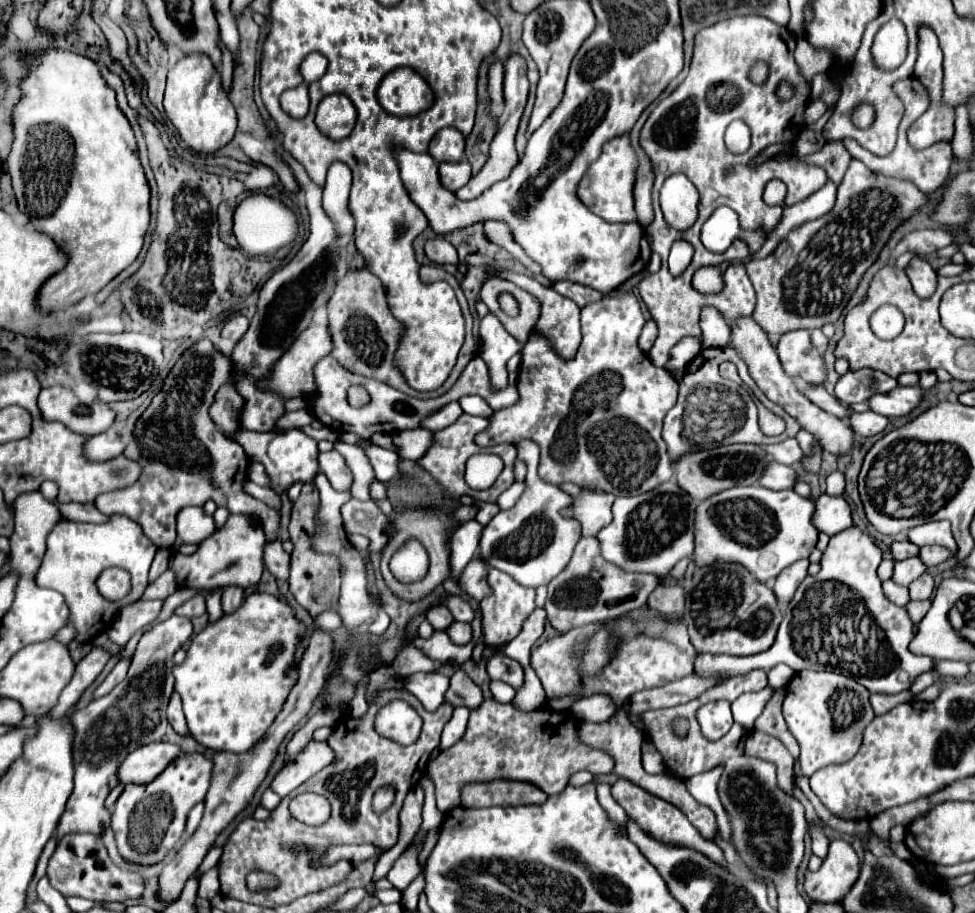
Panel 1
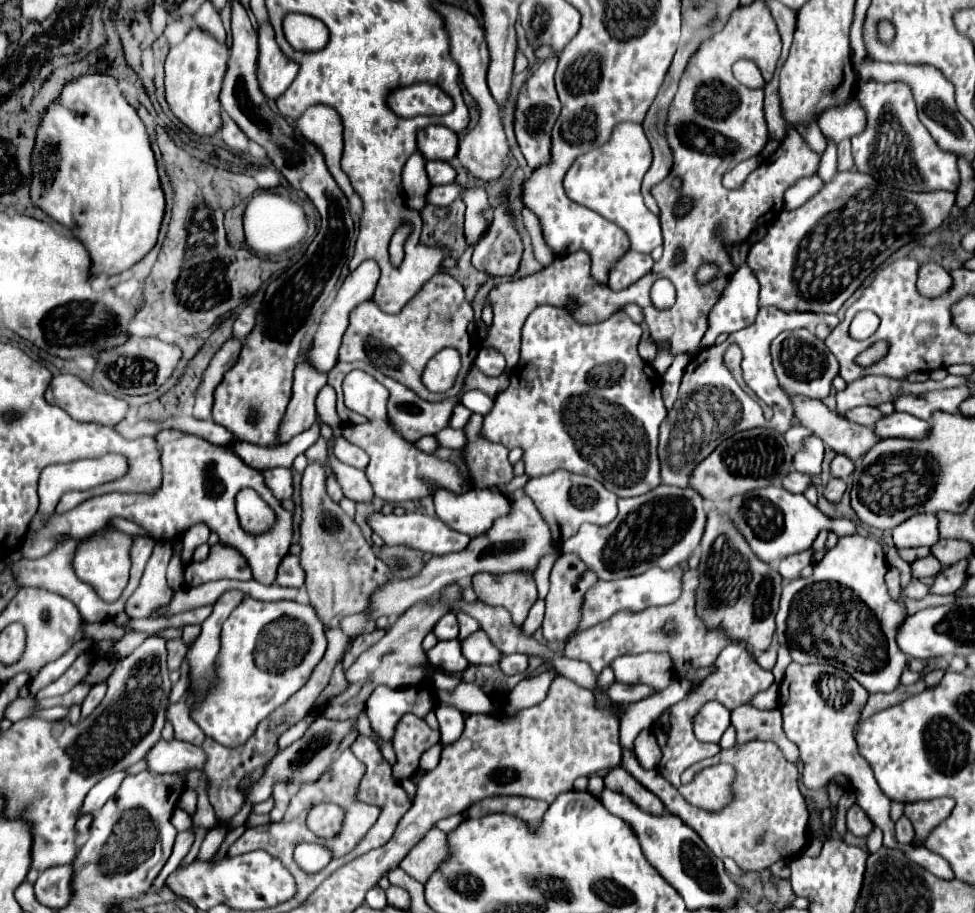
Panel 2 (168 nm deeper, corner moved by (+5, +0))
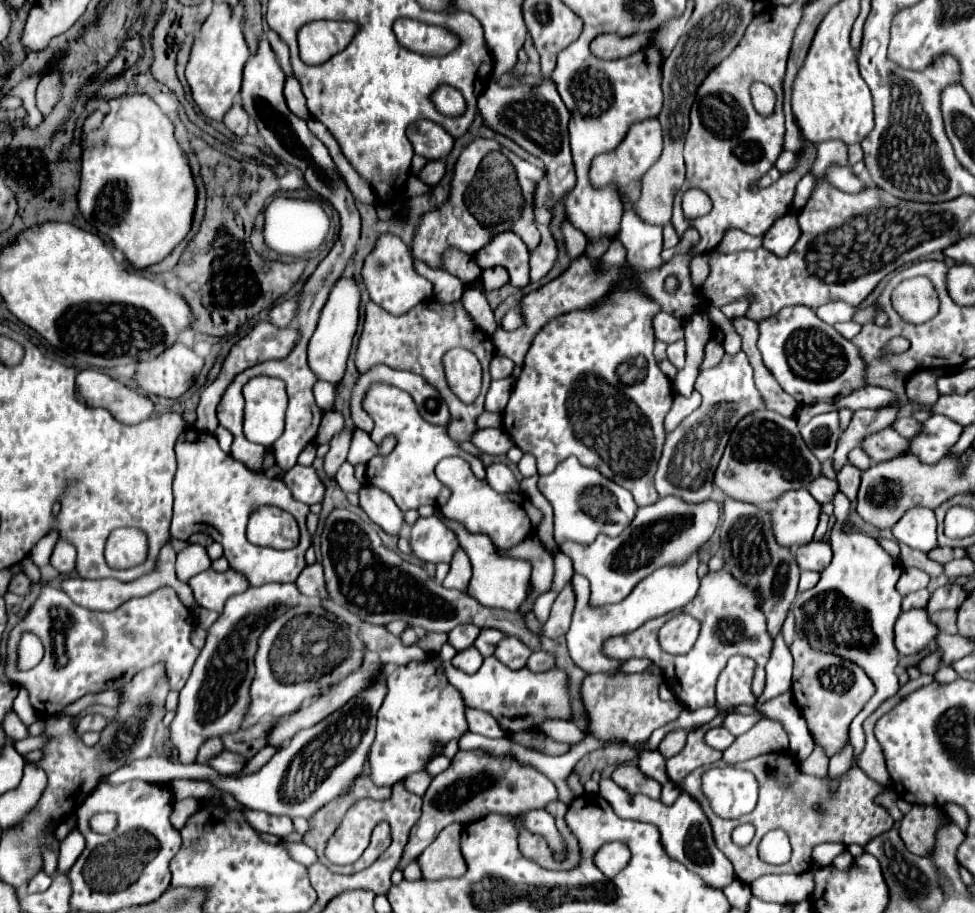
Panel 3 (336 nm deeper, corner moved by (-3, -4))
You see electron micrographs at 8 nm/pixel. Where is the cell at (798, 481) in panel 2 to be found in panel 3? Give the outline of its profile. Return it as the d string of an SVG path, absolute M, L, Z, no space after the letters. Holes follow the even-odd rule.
M816 477L810 485L808 485L808 493L818 501L818 503L830 503L832 495L838 491L836 481L828 479L828 477Z

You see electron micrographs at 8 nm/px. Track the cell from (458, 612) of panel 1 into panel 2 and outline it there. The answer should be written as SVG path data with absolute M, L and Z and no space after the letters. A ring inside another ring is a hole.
M458 613L458 623L460 623L460 637L458 637L460 641L464 641L464 637L468 637L480 629L480 623L476 619L468 617L466 613Z

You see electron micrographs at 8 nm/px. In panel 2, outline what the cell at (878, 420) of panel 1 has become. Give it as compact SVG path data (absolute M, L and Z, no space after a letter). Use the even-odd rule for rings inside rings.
M894 413L880 419L872 427L880 437L900 437L900 439L924 439L928 437L932 425L930 421L922 421L908 413Z

